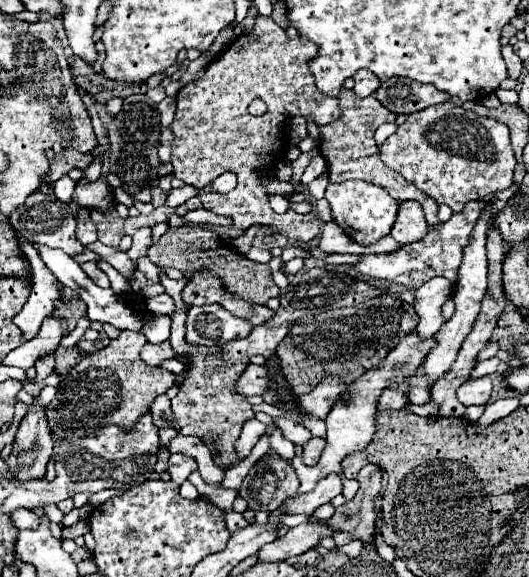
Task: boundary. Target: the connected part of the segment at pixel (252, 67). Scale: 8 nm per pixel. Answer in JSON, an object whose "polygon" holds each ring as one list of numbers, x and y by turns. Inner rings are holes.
{"polygon":[[258,16,256,26,250,34,242,34,234,38,206,68,204,76,186,84,180,88,176,94,176,116,174,122,170,124,174,132,174,146,172,146,172,166,174,166,174,176,180,178,182,182,200,188,200,200,206,204,206,210,212,210,216,214,230,216,234,220,234,226,240,230,246,230,256,224,270,226,272,232,280,232,292,240,300,242,310,242,320,234,320,218,316,212,310,214,296,214,294,210,288,210,284,214,276,214,270,204,268,196,258,196,260,194,260,184,258,184,258,172,264,172,266,168,272,168,286,154,284,148,284,122,292,116,314,116,316,124,330,124,340,116,338,100,324,96,318,92,314,84,314,76,310,74,308,60,316,54,316,48,310,40,304,40,300,36,296,38,286,38,284,28,280,28,272,18],[256,98,262,98,268,104,268,112,262,116,252,116,248,114,248,104],[224,172,234,172,238,176,238,186,228,194,220,194,213,191,209,184]]}

